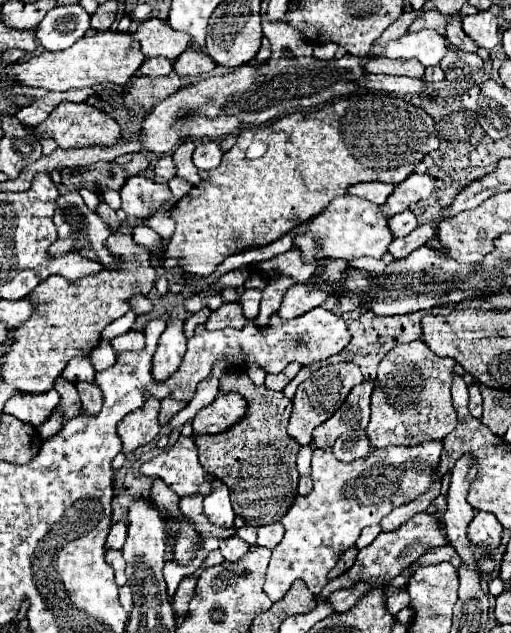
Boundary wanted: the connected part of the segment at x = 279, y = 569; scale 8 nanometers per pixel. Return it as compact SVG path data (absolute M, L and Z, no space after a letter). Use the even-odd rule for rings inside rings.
M431 440L419 444L419 446L387 446L383 450L371 450L367 458L355 460L349 464L343 464L335 460L331 450L313 450L313 462L311 462L311 478L313 478L313 490L307 496L297 496L289 512L283 516L281 524L285 526L283 540L273 548L273 556L267 568L265 576L265 594L277 602L281 600L287 590L291 588L291 582L301 578L305 584L309 584L309 590L317 596L323 586L327 584L327 574L335 568L337 556L341 556L345 550L355 546L361 530L373 522L381 522L383 516L387 516L395 506L407 504L415 500L419 494L423 494L431 480L437 476L437 466L443 450L443 443L439 440Z

